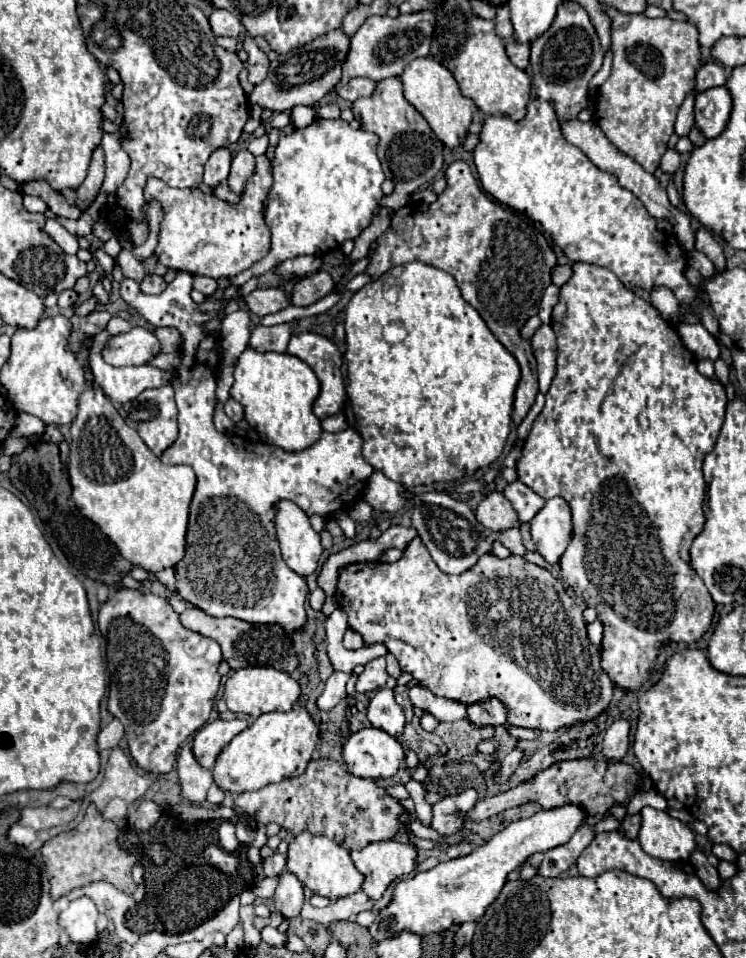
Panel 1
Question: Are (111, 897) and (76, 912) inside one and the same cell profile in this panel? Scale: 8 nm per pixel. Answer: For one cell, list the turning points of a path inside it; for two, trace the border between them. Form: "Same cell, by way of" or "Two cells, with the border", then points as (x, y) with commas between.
Two cells, with the border (70, 901), (76, 900), (76, 898), (81, 898), (85, 895), (89, 896), (96, 903), (96, 906), (98, 907), (101, 916)

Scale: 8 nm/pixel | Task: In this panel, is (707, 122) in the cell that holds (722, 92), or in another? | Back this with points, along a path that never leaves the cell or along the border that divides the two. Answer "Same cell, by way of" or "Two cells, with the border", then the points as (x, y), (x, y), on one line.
Same cell, by way of (723, 113), (712, 126)

